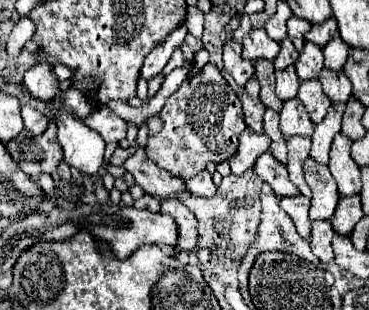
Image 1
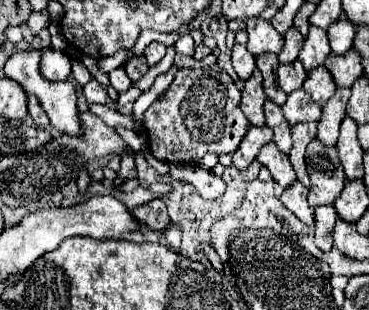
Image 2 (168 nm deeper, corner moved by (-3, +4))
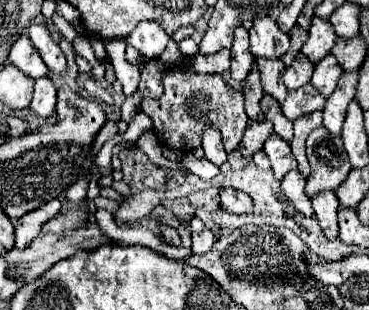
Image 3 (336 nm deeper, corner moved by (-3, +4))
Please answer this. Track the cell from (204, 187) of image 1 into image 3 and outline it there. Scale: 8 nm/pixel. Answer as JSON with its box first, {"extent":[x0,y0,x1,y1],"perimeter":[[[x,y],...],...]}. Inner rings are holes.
{"extent":[220,187,252,213],"perimeter":[[[234,187],[220,189],[220,203],[224,209],[228,209],[232,213],[250,213],[252,211],[250,197]]]}

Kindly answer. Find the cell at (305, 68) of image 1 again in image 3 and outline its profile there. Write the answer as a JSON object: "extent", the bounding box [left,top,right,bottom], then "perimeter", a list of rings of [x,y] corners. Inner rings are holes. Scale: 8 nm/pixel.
{"extent":[302,17,336,63],"perimeter":[[[312,17],[312,27],[310,27],[310,37],[302,47],[302,53],[312,61],[318,63],[326,53],[330,53],[330,49],[336,43],[336,35],[330,27],[328,21]]]}

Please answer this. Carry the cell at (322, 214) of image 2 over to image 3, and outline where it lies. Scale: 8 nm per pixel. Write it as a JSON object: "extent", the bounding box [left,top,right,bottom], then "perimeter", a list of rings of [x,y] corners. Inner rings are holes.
{"extent":[312,191,338,239],"perimeter":[[[324,191],[322,195],[316,195],[312,199],[314,213],[318,217],[318,223],[326,235],[326,239],[336,239],[338,237],[338,221],[336,221],[336,211],[338,211],[338,199],[332,191]]]}

